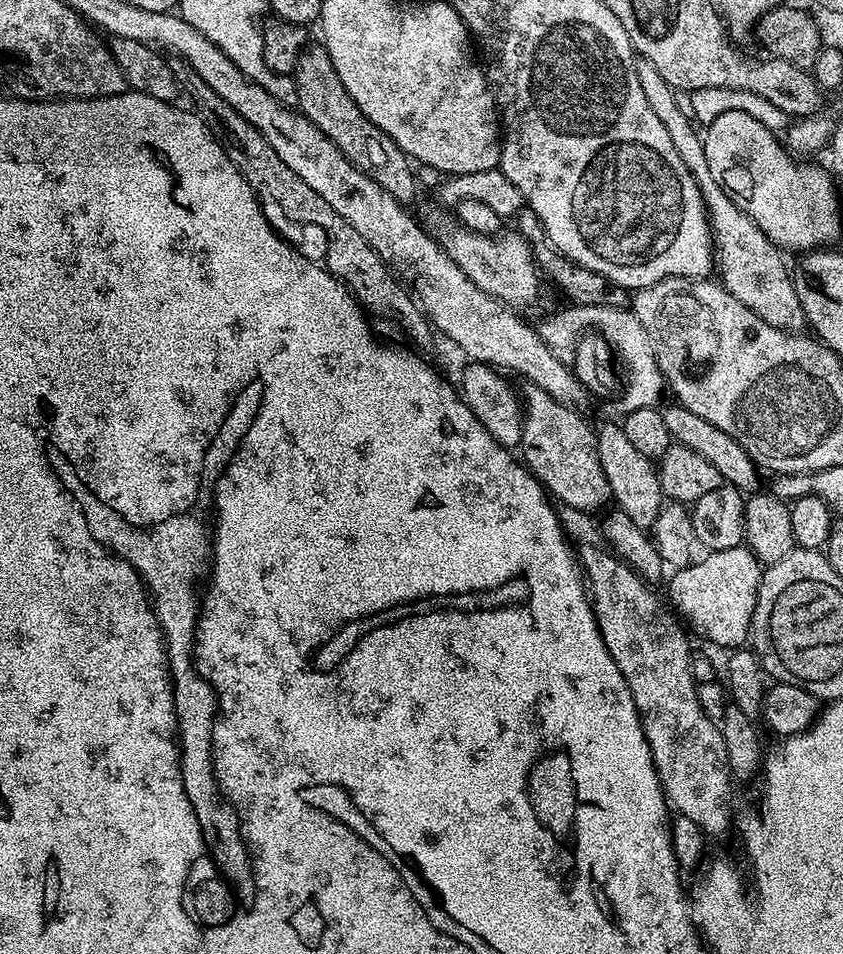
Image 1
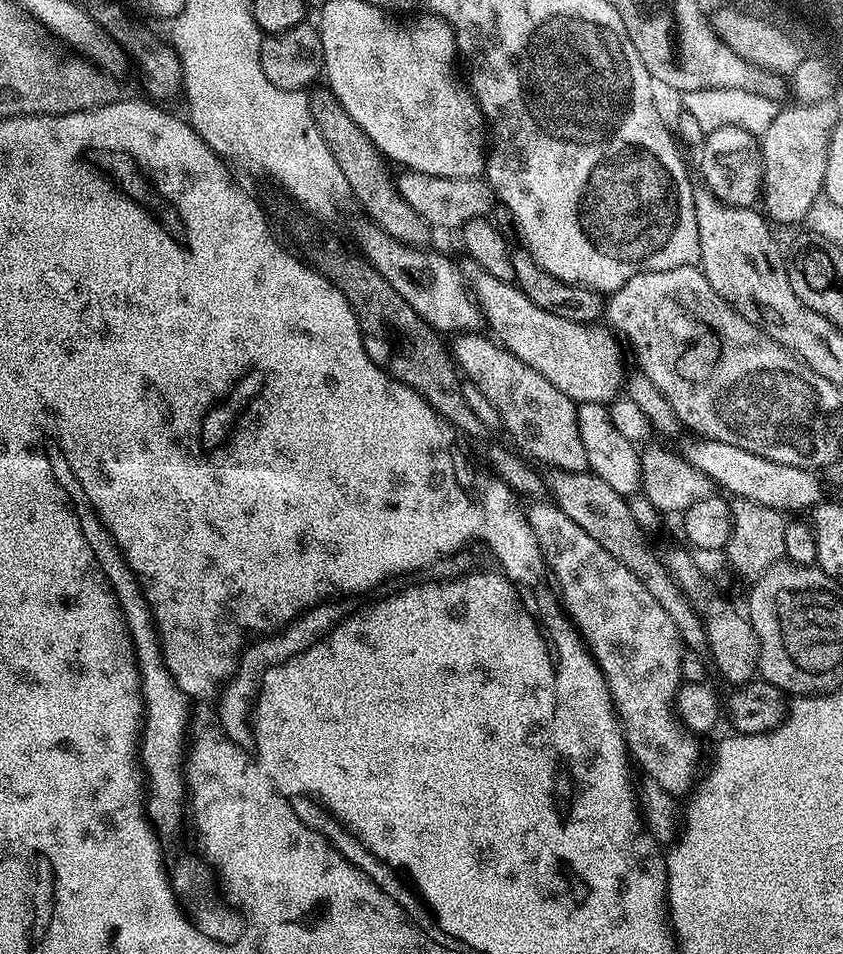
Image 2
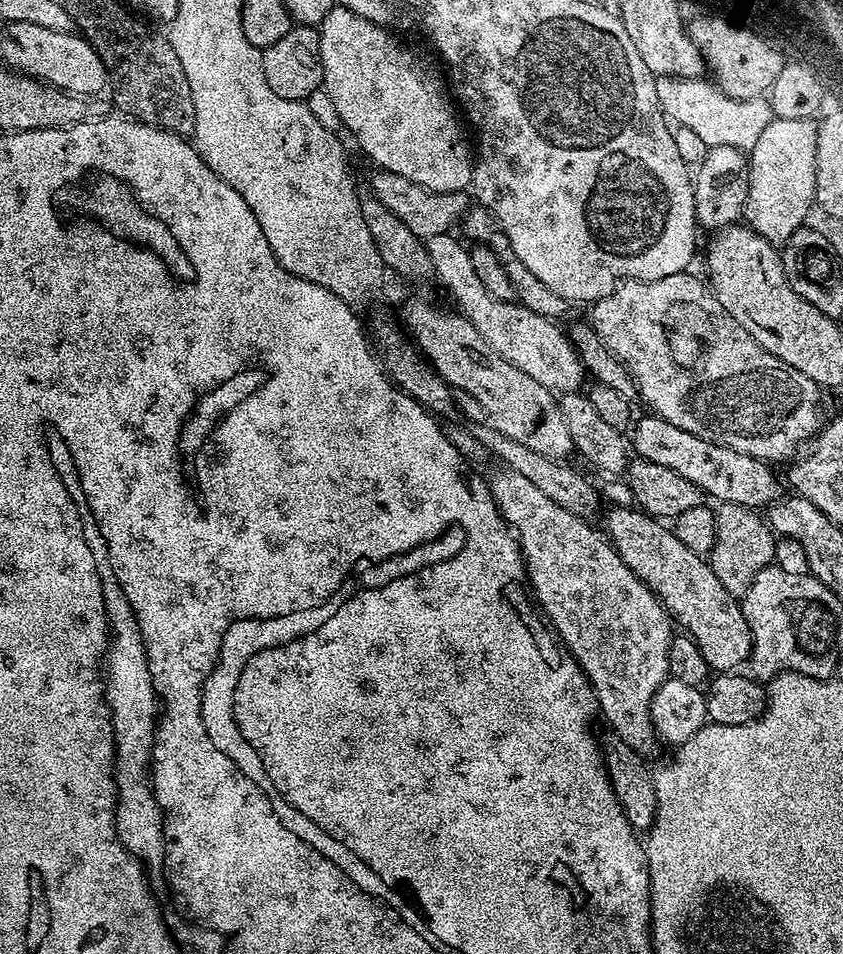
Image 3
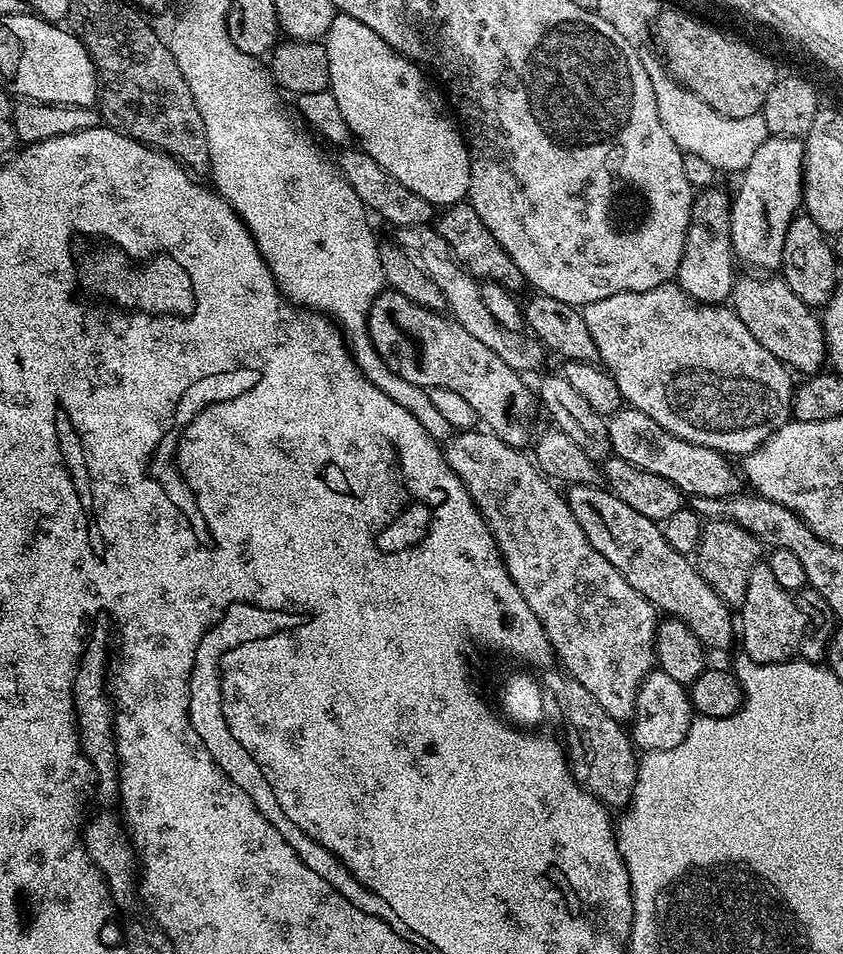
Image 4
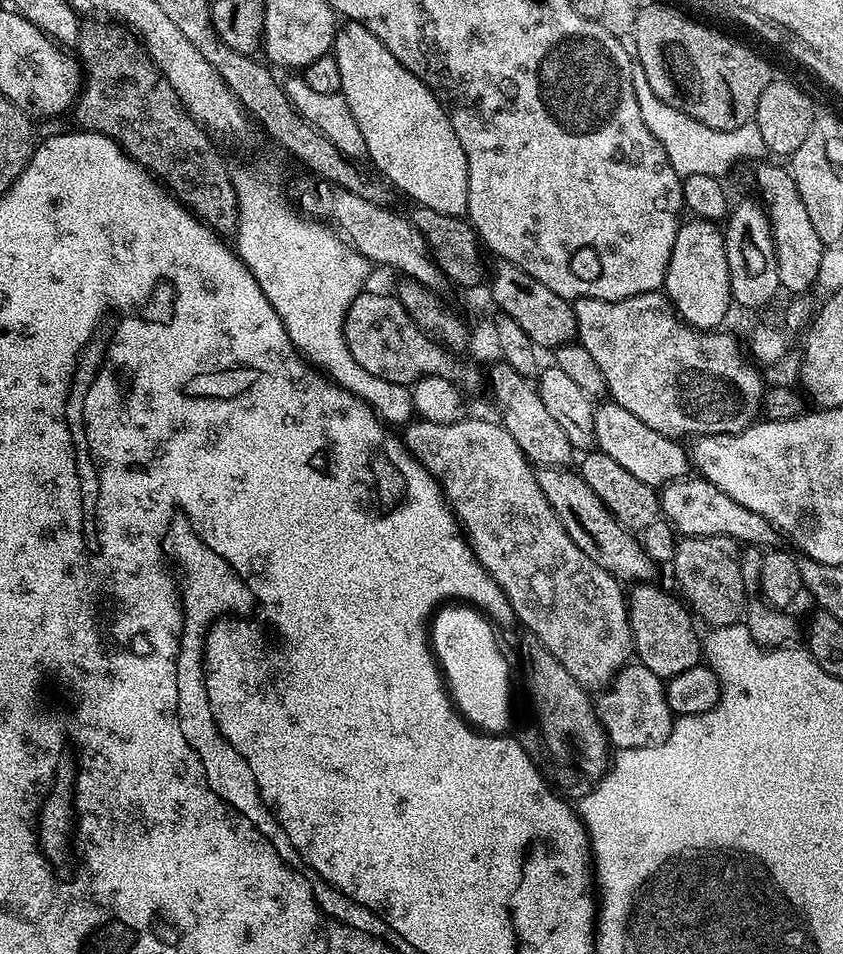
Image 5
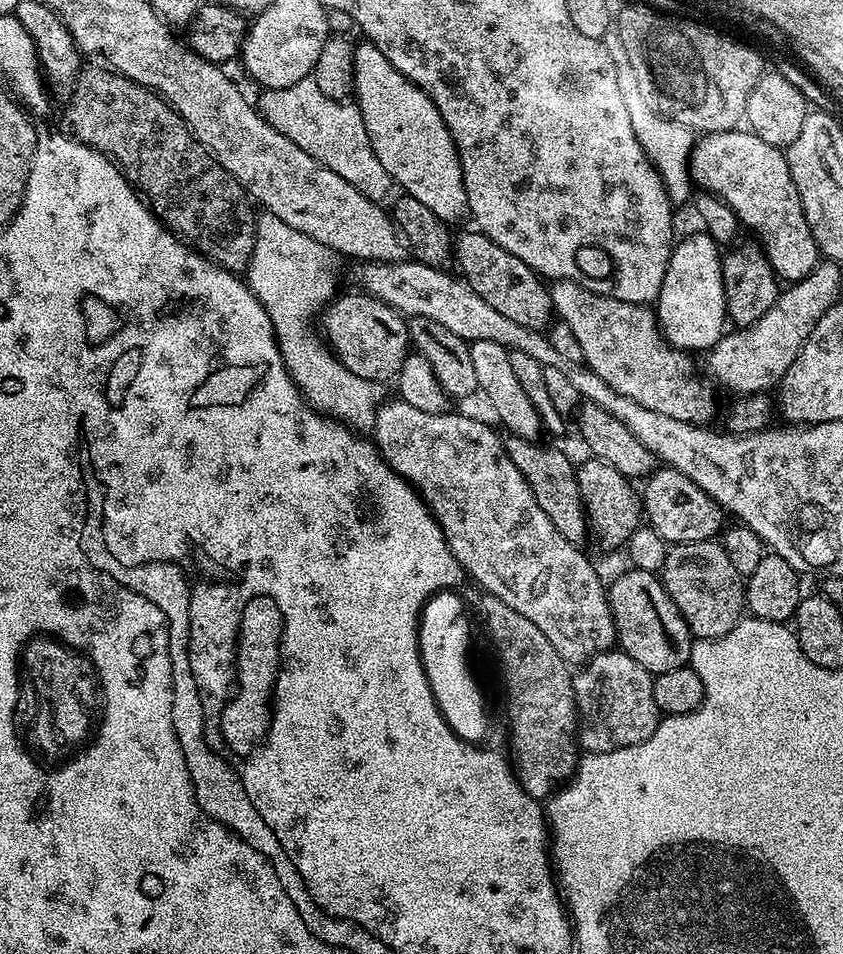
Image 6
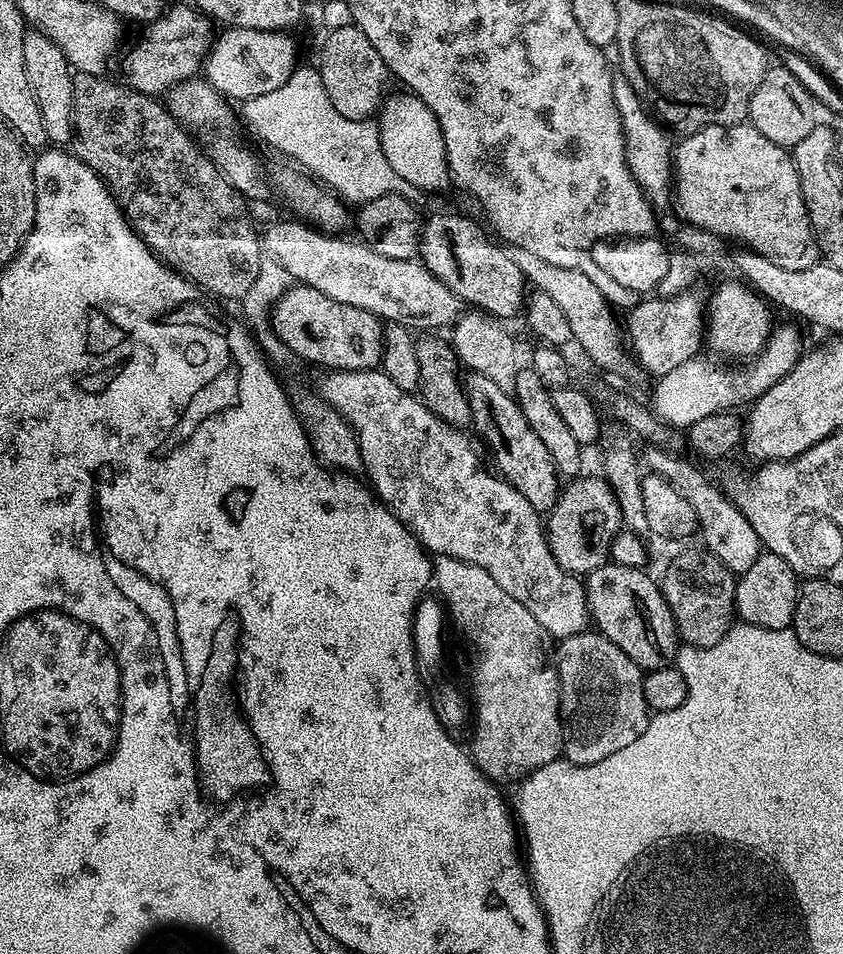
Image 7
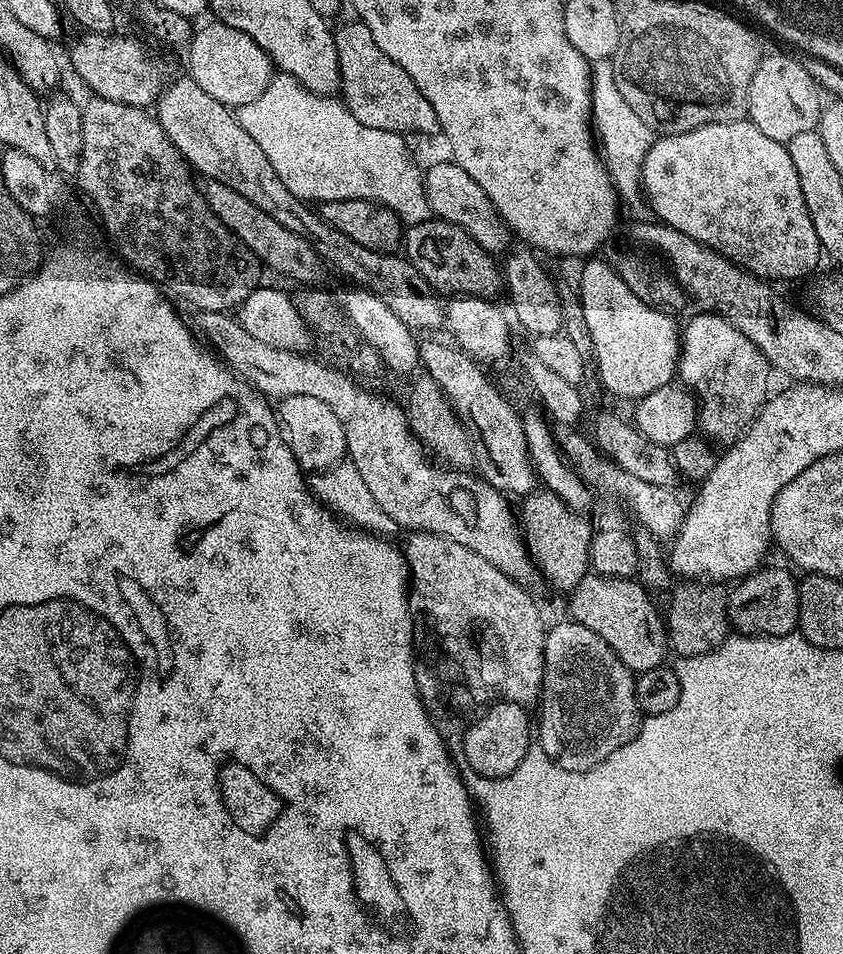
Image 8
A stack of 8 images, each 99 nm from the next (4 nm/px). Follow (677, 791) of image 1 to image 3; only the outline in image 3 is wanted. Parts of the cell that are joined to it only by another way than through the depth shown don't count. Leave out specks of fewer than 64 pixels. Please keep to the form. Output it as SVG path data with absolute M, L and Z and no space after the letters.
M506 466L499 470L501 472L490 476L492 497L496 499L505 524L514 530L535 603L560 643L583 670L596 696L599 715L608 719L611 731L639 756L651 757L651 752L658 745L658 737L650 718L650 702L658 686L669 679L670 646L674 635L672 617L660 599L633 574L626 562L622 562L611 543L588 525L591 523L587 519L570 514L570 510L558 506L558 502L550 502L550 498L546 498L546 494L542 494L542 490L538 490L538 486L532 485L527 478L522 478L522 474Z

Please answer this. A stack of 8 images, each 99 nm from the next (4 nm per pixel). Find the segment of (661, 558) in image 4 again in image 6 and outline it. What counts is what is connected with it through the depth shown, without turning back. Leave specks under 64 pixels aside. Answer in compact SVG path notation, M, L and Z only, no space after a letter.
M512 434L504 440L504 449L508 451L509 458L518 466L522 478L530 486L538 506L554 522L558 534L566 538L572 544L583 545L584 539L589 539L590 525L588 515L584 513L584 503L580 501L580 491L576 481L577 465L568 461L568 456L564 452L559 452L556 448L543 448L536 440L523 440L521 436Z

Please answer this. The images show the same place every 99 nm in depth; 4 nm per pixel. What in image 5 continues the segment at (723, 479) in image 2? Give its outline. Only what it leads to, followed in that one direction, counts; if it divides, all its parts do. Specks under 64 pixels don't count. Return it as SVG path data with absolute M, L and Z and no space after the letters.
M615 402L597 403L594 414L594 434L596 435L596 448L599 451L610 454L610 458L614 458L614 462L618 462L622 470L634 474L634 478L646 482L651 488L659 490L664 485L689 475L689 449L685 445L683 448L680 445L683 443L679 439L666 436L663 432L646 426L646 422L630 414L626 406Z

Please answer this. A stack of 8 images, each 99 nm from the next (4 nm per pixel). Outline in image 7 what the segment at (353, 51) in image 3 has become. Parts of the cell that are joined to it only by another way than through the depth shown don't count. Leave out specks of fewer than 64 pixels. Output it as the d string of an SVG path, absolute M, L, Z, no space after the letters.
M411 94L403 95L396 96L393 100L391 97L380 106L378 127L382 154L386 154L386 162L394 166L394 174L402 177L409 189L421 188L424 192L440 192L450 184L450 173L438 118L434 118L434 110L430 110L426 102Z

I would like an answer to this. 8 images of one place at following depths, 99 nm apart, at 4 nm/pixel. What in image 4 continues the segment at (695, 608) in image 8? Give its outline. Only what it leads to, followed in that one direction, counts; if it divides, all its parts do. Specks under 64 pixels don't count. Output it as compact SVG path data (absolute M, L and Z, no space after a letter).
M709 520L701 527L700 545L694 553L694 563L698 574L706 578L706 582L730 606L739 606L746 598L746 586L750 582L750 570L761 563L762 545L742 526L729 520Z

